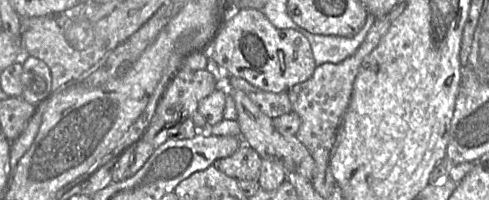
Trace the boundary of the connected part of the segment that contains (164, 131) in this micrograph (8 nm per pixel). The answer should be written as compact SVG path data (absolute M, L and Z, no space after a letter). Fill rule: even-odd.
M208 69L180 70L172 76L172 80L160 103L158 103L151 122L141 139L149 142L154 149L168 141L178 127L197 110L201 100L210 95L217 88L217 82Z

